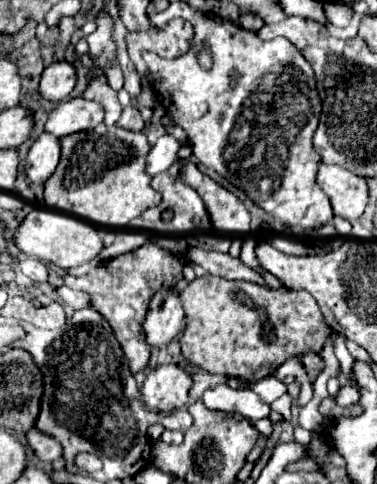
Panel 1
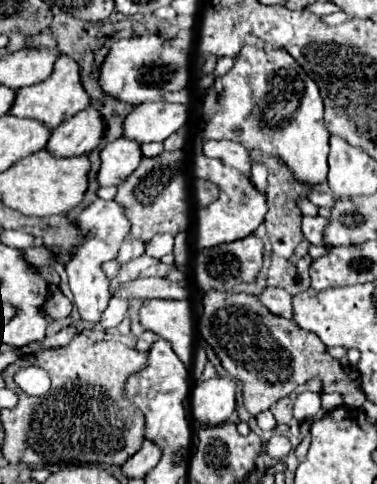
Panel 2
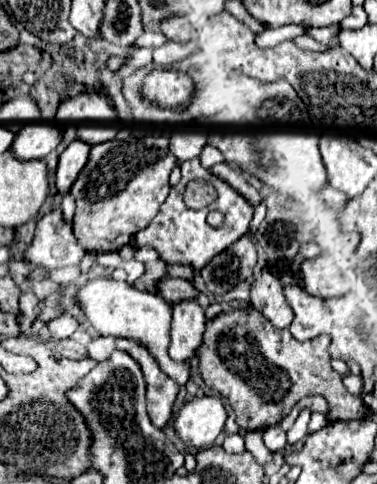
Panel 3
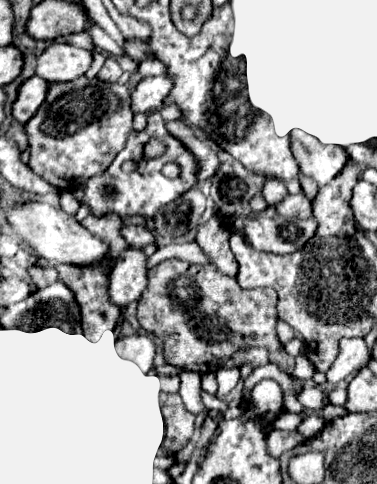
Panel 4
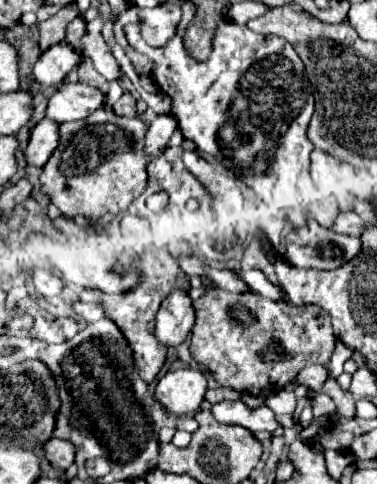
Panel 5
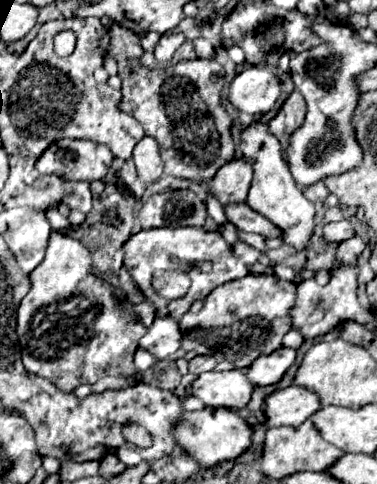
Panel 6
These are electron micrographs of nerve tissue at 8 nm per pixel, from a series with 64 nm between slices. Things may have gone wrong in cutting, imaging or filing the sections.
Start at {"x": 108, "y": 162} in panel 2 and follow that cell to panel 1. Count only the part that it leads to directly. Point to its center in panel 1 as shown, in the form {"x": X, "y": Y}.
{"x": 44, "y": 156}

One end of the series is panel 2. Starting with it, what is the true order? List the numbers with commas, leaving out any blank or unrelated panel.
2, 6, 3, 4, 5, 1

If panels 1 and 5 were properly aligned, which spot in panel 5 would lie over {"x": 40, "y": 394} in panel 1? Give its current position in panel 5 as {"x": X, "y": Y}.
{"x": 47, "y": 408}

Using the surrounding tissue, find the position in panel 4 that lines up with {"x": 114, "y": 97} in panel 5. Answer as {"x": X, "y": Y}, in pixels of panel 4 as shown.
{"x": 98, "y": 60}

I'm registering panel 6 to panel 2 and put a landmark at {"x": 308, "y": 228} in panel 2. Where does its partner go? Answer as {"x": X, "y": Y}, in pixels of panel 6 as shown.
{"x": 89, "y": 206}

